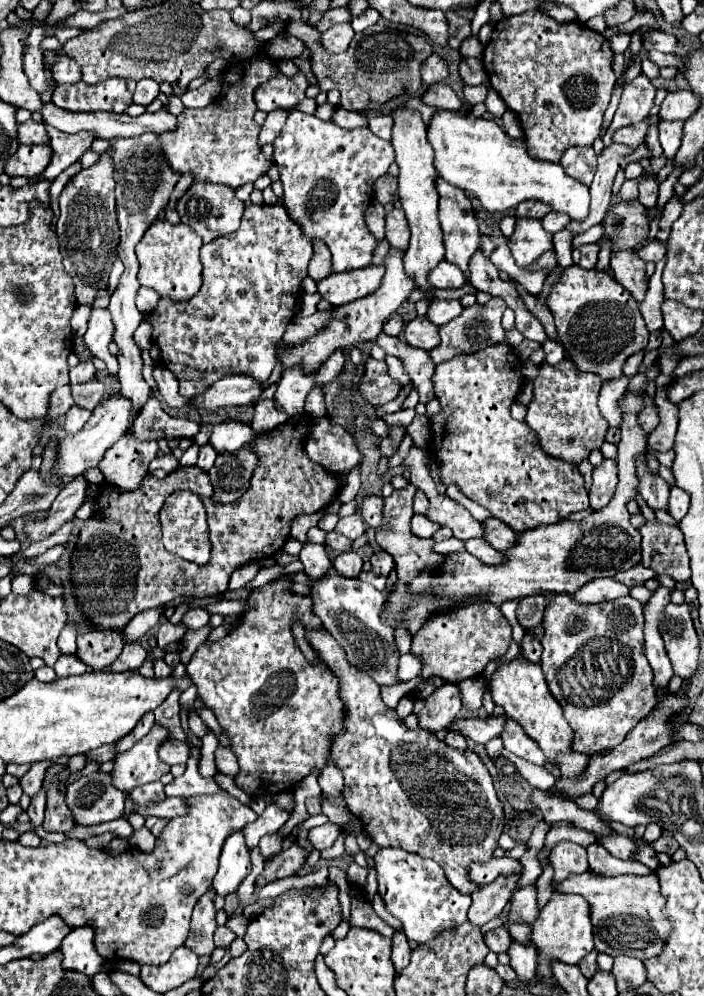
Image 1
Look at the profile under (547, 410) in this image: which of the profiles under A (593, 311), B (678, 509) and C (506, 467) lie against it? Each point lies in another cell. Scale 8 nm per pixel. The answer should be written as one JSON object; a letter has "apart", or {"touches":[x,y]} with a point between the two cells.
{"A":{"touches":[583,371]},"B":"apart","C":{"touches":[542,447]}}

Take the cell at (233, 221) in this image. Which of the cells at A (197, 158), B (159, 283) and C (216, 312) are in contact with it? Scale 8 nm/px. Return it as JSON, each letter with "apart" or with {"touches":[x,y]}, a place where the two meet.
{"A":{"touches":[214,182]},"B":{"touches":[193,230]},"C":{"touches":[232,232]}}

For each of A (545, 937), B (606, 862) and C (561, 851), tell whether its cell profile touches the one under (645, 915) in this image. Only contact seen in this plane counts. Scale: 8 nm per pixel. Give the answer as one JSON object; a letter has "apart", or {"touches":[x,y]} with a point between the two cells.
{"A":{"touches":[590,910]},"B":{"touches":[619,875]},"C":{"touches":[571,875]}}

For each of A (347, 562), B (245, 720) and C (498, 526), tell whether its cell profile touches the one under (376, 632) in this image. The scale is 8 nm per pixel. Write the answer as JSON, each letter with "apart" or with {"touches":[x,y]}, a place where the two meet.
{"A":{"touches":[343,575]},"B":{"touches":[314,612]},"C":"apart"}

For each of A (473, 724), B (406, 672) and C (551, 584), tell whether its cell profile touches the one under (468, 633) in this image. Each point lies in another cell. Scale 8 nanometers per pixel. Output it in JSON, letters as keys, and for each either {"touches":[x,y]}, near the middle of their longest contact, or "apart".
{"A":"apart","B":{"touches":[422,660]},"C":{"touches":[455,608]}}

